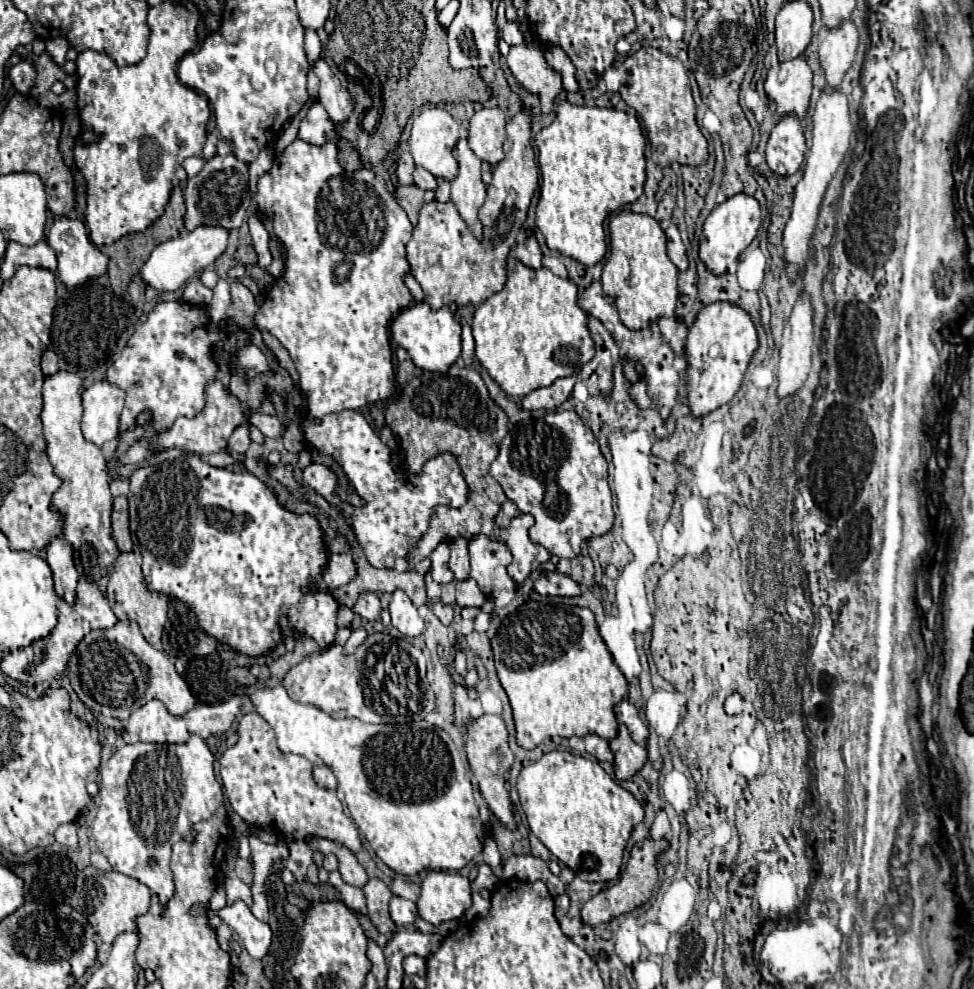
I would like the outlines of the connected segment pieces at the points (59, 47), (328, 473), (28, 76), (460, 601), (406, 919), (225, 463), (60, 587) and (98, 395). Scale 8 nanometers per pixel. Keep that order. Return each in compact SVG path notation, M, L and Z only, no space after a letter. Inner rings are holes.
M57 37L57 39L49 39L47 41L47 53L51 55L51 59L57 63L57 65L63 65L65 63L65 53L71 45L63 39L63 37Z
M309 463L303 469L303 485L313 487L319 495L323 495L325 499L329 499L335 489L337 489L337 475L333 469L321 465L321 463Z
M21 61L9 69L9 79L13 81L13 85L19 93L27 95L33 87L33 81L35 81L35 67L29 65L27 61Z
M475 579L459 581L457 583L457 605L461 607L481 607L487 601L483 591L479 591L479 585Z
M393 897L389 911L391 911L391 919L395 921L397 927L413 925L417 919L417 905L403 897Z
M219 451L219 453L207 455L205 461L211 463L211 465L215 465L215 467L229 467L229 465L235 463L235 457L231 453L227 453L227 451Z
M59 535L55 541L51 541L51 545L47 547L47 563L53 571L53 579L55 579L55 591L61 599L65 599L69 605L75 605L77 599L77 569L73 563L73 549L71 545L63 539L63 535Z
M99 381L81 393L83 399L83 437L97 447L119 437L119 417L125 403L125 391Z

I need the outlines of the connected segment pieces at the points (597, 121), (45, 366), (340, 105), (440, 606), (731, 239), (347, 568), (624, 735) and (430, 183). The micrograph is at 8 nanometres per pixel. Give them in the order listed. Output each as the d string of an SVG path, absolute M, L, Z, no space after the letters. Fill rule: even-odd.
M569 101L557 105L557 117L549 127L543 127L535 145L539 149L541 167L541 195L535 211L535 223L545 235L547 247L565 257L571 257L587 267L599 263L607 253L605 243L605 219L619 207L637 201L643 195L645 185L645 139L637 117L627 115L617 109L599 107L579 107Z
M45 351L43 353L43 363L41 363L41 369L43 369L43 375L53 375L57 369L57 355L53 351Z
M319 59L313 65L313 69L315 69L317 77L321 79L319 103L325 107L325 111L329 113L329 119L337 127L349 119L349 115L353 111L353 95L341 85L337 75L331 71L331 67L323 59Z
M437 601L437 603L433 605L433 613L439 617L439 621L441 621L443 625L449 625L449 623L453 621L453 607L451 607L451 605L445 605L443 601Z
M739 193L739 195L727 197L709 213L709 217L703 223L703 233L699 241L699 257L715 275L727 273L737 263L739 255L747 249L747 245L755 239L759 225L761 225L761 205L753 195Z
M347 551L345 555L329 555L329 563L325 567L325 573L321 577L321 581L317 583L317 587L341 587L347 585L351 579L355 579L357 575L357 567L353 561L351 551Z
M623 723L619 725L619 735L611 741L611 751L615 755L615 775L619 781L631 779L647 761L647 749L631 739Z
M417 167L415 169L415 185L423 191L427 191L427 189L435 191L437 189L437 179L429 171L425 171L423 167Z

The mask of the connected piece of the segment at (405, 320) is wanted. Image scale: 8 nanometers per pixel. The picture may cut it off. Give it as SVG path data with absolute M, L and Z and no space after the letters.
M413 303L393 319L391 333L393 333L393 341L399 347L407 349L413 363L427 371L443 373L461 355L461 325L449 307L441 307L439 311L433 311L429 303Z

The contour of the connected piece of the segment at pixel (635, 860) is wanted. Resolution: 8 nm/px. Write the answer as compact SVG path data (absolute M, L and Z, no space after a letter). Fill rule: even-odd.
M645 837L643 841L635 843L635 847L631 849L631 857L627 861L625 871L619 875L619 879L615 883L611 883L607 889L599 891L593 899L589 899L583 909L581 909L581 919L583 923L595 927L601 923L609 923L611 919L629 913L633 909L637 909L639 905L647 903L649 897L653 895L653 887L657 885L659 873L657 873L657 857L661 855L661 851L665 851L669 847L669 843L665 839L651 839Z

